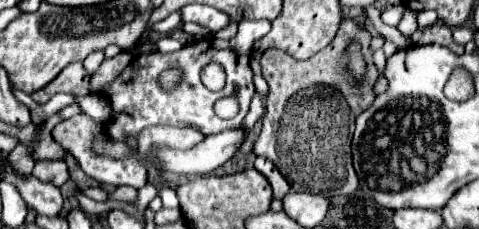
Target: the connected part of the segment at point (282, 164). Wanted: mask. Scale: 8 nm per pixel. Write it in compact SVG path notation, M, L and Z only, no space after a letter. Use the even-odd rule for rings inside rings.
M346 19L340 23L332 43L308 61L288 57L288 53L274 47L264 51L260 65L262 75L270 85L270 93L266 99L262 133L254 143L254 153L270 159L294 191L336 197L358 189L358 177L350 155L350 125L354 131L354 119L374 101L374 86L379 73L369 45L370 33L358 27L352 19ZM349 43L360 43L366 63L366 72L359 81L347 72L349 60L345 50Z

